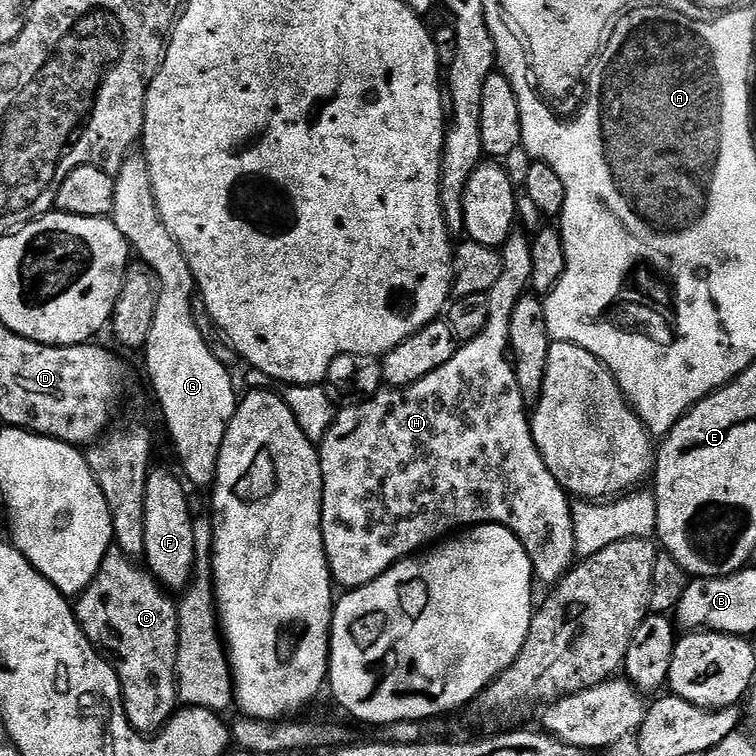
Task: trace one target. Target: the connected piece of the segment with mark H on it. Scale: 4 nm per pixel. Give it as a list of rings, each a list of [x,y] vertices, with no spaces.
[[[514,234],[504,243],[500,257],[502,258],[502,275],[486,294],[488,297],[486,330],[482,330],[482,334],[478,334],[478,338],[461,343],[457,347],[454,358],[450,358],[450,362],[446,362],[446,366],[438,366],[438,370],[434,370],[434,374],[426,374],[426,378],[414,382],[403,391],[381,390],[374,396],[356,402],[360,404],[352,404],[349,408],[342,409],[341,412],[339,409],[333,415],[332,425],[326,430],[323,440],[319,441],[318,451],[322,466],[322,482],[324,483],[324,501],[322,502],[324,549],[328,555],[328,569],[332,572],[332,579],[339,587],[341,584],[341,589],[351,590],[366,586],[377,580],[382,574],[386,574],[386,570],[393,568],[400,560],[417,555],[421,550],[443,541],[445,537],[457,530],[467,530],[478,524],[501,524],[509,528],[518,538],[518,542],[522,542],[522,546],[530,558],[533,577],[539,583],[541,580],[542,583],[548,584],[547,586],[559,584],[560,579],[566,574],[564,560],[575,561],[577,559],[570,497],[554,478],[554,474],[550,474],[550,470],[534,442],[530,416],[526,411],[522,394],[518,390],[516,372],[512,368],[509,356],[510,314],[514,314],[514,306],[518,306],[518,302],[529,291],[532,283],[532,246],[529,237],[524,234]]]

